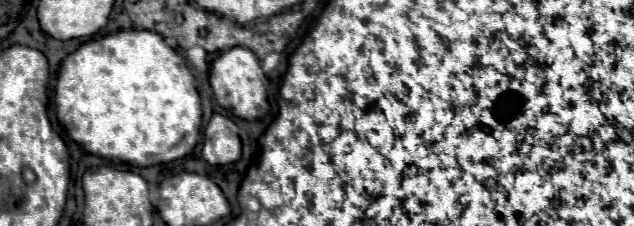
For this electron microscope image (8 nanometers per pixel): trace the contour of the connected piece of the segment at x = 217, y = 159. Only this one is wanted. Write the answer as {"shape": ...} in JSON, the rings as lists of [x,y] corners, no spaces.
{"shape":[[[218,113],[212,115],[204,131],[204,149],[202,149],[202,157],[210,165],[226,165],[242,157],[240,137],[230,127],[234,127],[234,123],[228,117]]]}

